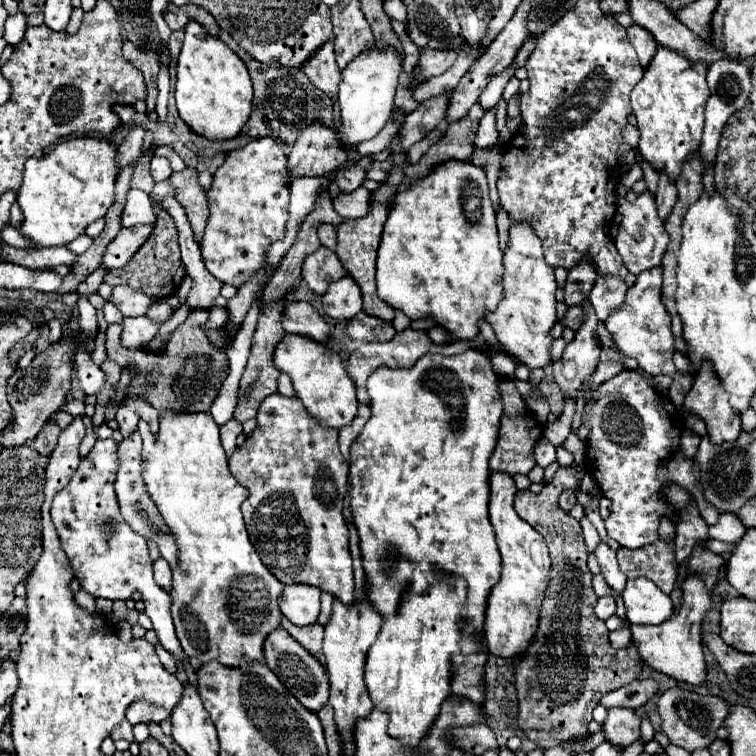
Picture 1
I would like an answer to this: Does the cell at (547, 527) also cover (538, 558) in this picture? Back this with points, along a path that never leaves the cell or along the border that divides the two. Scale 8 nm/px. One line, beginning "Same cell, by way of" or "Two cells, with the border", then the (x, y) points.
Two cells, with the border (533, 638), (537, 633), (545, 590), (550, 582), (552, 560), (543, 536), (516, 513), (514, 499), (518, 491)

